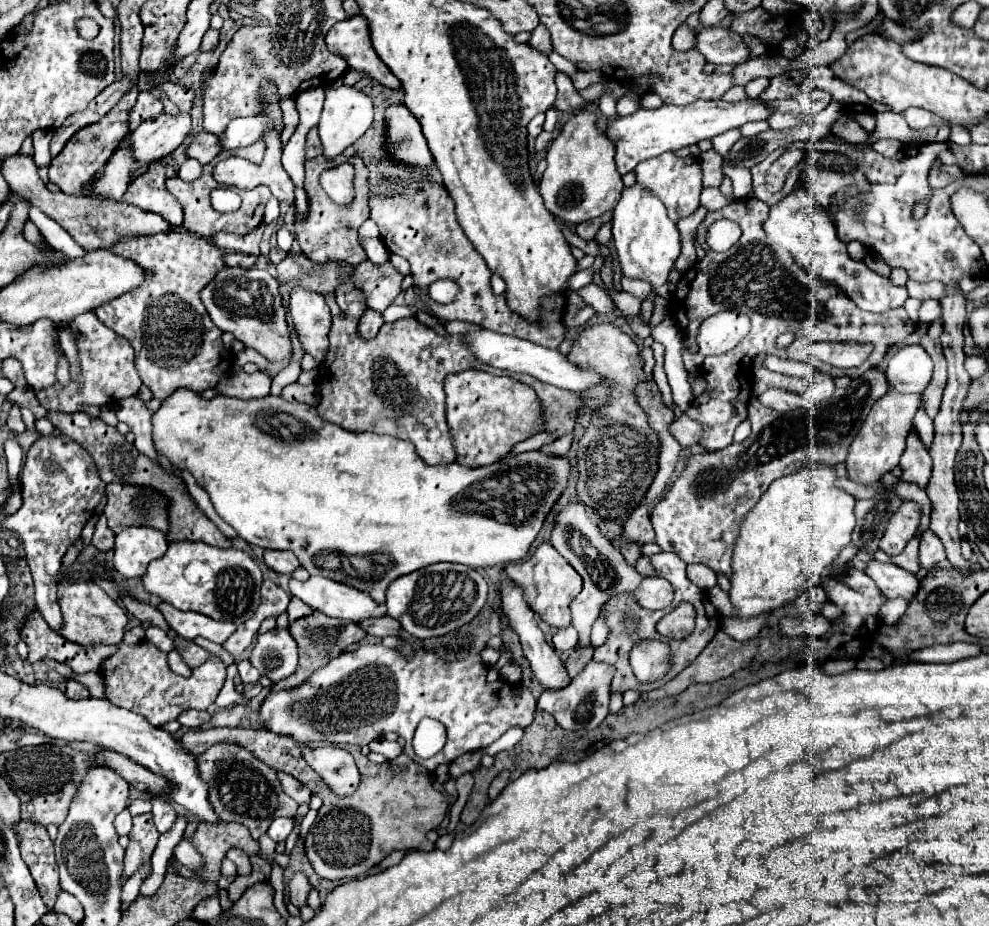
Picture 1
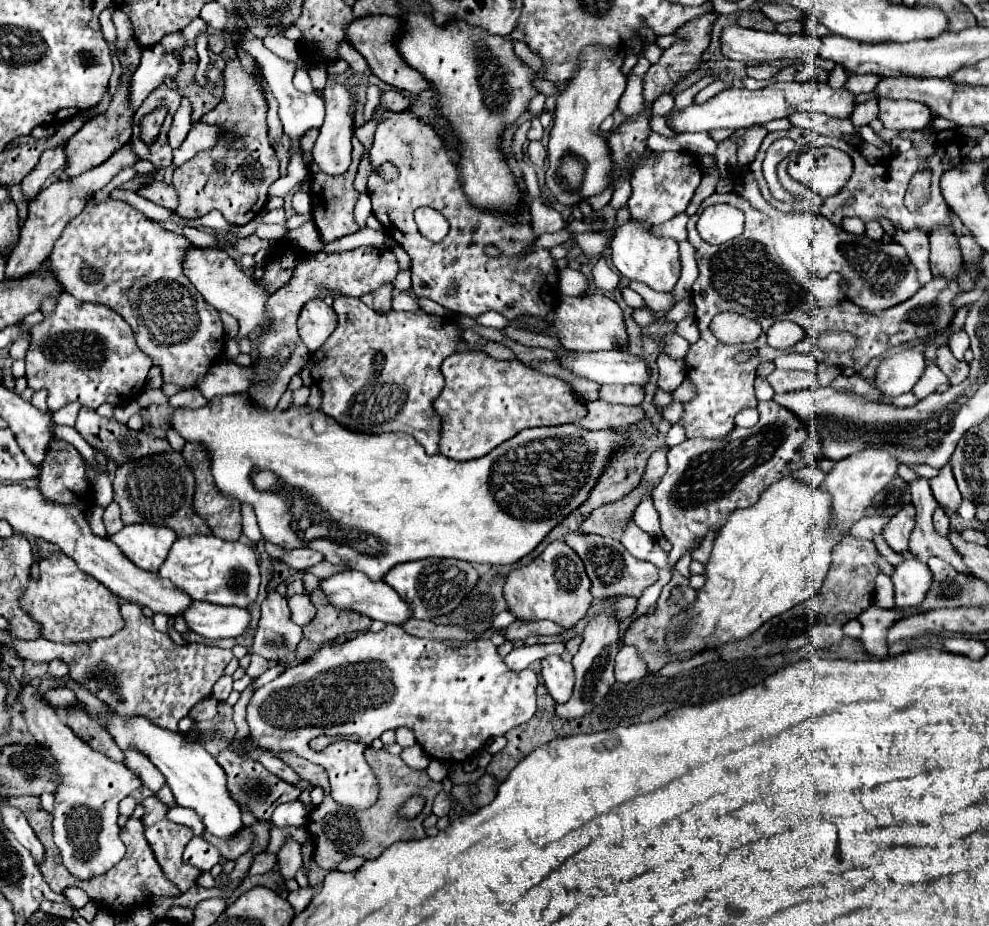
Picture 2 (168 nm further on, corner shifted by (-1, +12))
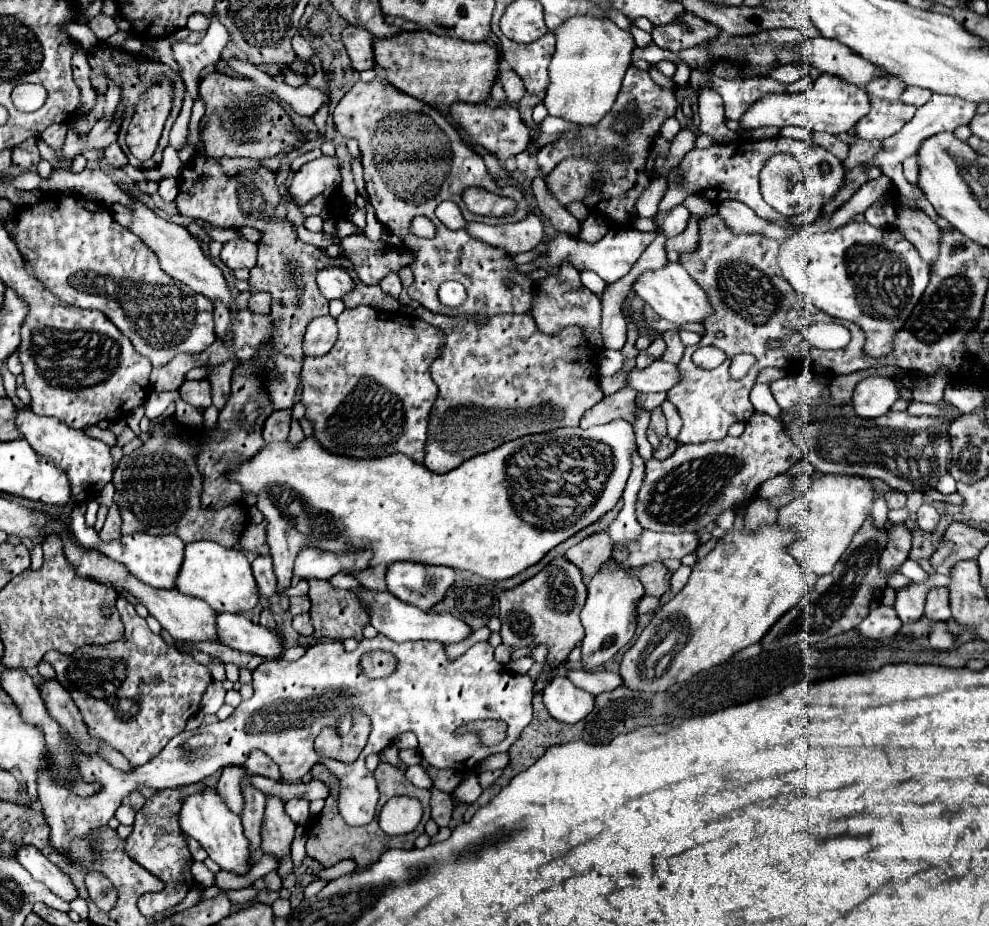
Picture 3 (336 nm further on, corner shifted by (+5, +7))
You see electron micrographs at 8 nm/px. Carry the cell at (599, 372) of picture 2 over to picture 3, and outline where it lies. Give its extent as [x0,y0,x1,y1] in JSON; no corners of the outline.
[627,361,679,393]

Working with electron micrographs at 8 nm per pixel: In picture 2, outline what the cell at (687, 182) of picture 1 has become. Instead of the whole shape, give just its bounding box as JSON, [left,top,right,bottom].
[629,152,701,224]

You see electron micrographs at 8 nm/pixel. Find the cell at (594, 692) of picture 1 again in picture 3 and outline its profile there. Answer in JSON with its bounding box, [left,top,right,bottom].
[581,567,645,671]

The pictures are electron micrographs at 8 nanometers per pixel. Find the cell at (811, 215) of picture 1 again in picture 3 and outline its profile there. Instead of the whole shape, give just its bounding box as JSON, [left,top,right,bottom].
[807,221,929,357]

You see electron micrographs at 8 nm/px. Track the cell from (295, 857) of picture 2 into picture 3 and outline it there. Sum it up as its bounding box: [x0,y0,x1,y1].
[261,797,295,861]

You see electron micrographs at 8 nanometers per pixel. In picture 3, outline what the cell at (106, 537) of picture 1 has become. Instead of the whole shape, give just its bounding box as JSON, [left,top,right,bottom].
[99,503,121,541]

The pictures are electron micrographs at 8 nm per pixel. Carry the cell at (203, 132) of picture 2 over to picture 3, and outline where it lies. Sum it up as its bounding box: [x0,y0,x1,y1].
[159,177,177,201]

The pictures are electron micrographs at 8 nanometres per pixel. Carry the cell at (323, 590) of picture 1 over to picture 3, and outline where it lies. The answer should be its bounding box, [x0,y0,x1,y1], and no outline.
[353,585,473,643]

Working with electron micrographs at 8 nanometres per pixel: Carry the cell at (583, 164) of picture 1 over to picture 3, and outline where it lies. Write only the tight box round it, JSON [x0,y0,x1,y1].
[543,15,635,125]

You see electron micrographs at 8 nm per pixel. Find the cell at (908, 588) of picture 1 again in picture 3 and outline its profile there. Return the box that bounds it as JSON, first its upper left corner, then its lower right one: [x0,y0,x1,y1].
[895,575,950,623]

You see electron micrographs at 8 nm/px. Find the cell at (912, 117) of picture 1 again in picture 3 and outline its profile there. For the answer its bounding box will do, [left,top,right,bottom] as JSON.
[855,99,915,139]

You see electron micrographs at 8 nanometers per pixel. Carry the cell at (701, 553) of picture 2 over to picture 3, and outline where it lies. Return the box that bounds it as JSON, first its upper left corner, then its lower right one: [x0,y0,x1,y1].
[715,509,735,531]

